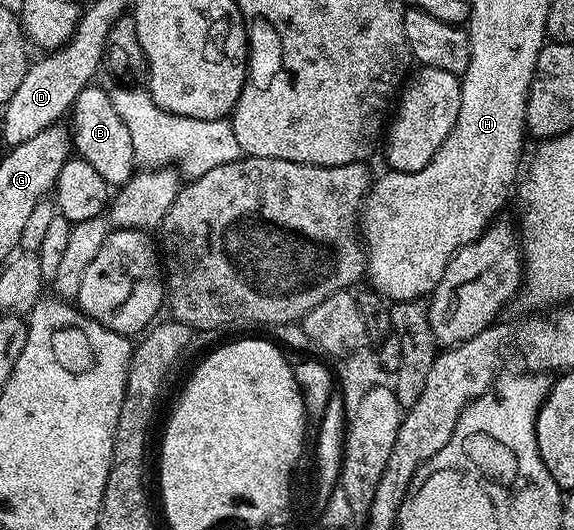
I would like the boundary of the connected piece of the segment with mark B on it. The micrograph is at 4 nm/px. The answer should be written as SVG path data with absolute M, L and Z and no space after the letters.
M92 84L83 89L69 111L70 129L73 131L73 150L82 161L98 172L104 184L118 188L131 179L137 170L137 159L133 152L133 139L129 136L129 128L125 128L125 120L117 116L117 108L113 104L110 93L102 90L99 84Z

